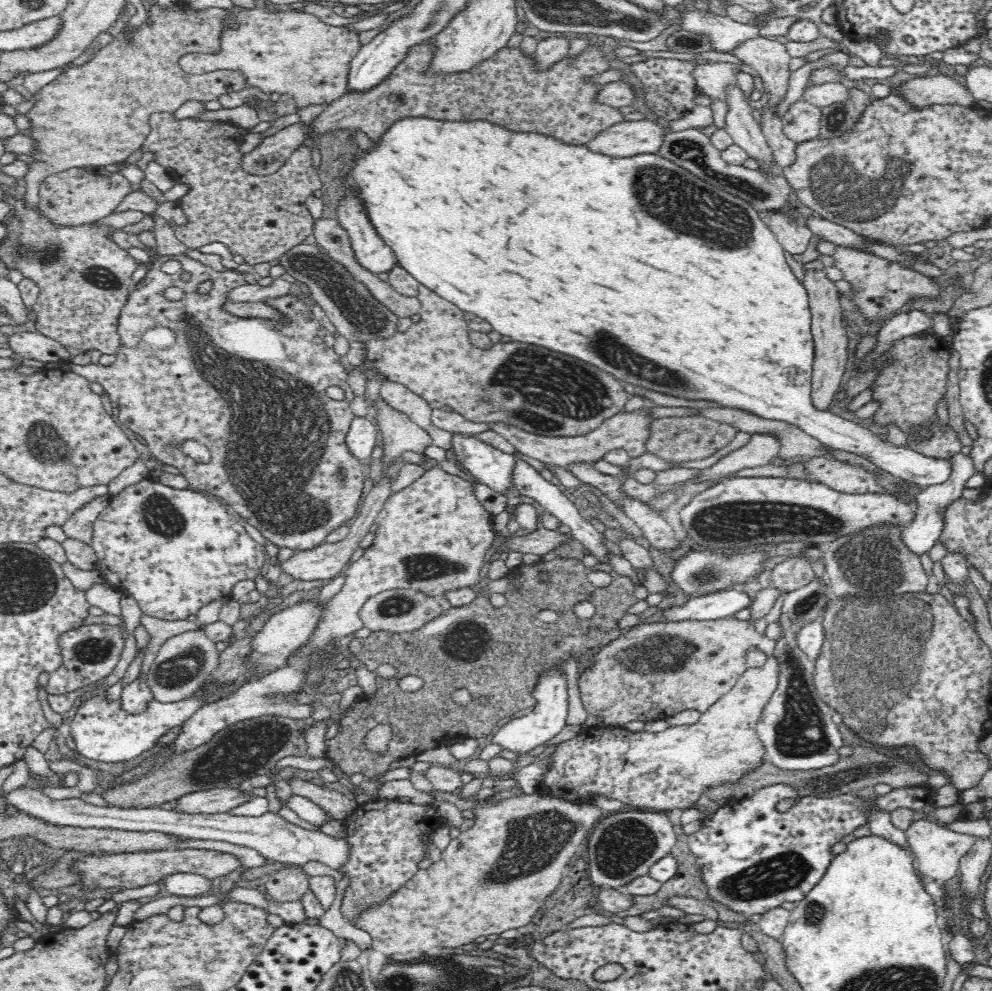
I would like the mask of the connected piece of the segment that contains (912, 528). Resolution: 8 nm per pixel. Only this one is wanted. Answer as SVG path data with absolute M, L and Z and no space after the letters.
M956 454L952 457L952 472L949 479L943 486L928 486L923 487L915 494L916 512L914 520L908 526L902 529L902 540L912 552L916 554L924 554L928 552L932 545L939 540L941 532L944 530L945 510L949 503L953 503L962 496L962 490L966 487L967 480L974 476L974 462L971 456L964 454Z

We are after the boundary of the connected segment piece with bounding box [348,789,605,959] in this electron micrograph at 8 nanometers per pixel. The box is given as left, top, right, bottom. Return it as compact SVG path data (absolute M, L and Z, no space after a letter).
M431 790L436 802L449 801L462 812L471 812L474 819L472 827L450 840L441 850L440 860L425 870L420 868L406 880L396 892L392 892L382 902L368 904L358 912L356 918L348 922L361 928L372 937L371 948L390 958L404 958L410 955L426 954L431 948L455 948L469 945L481 936L500 935L510 928L520 928L532 922L532 916L546 902L546 898L559 887L563 872L570 858L582 850L596 822L605 816L604 810L582 802L564 801L548 795L545 791L532 794L512 794L500 801L476 799L461 800L452 791Z

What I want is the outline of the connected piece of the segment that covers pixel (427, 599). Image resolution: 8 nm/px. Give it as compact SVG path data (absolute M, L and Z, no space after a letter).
M410 588L384 590L384 592L372 596L362 606L360 610L361 622L363 622L363 626L370 628L372 632L385 630L386 632L400 634L412 633L414 630L422 628L424 624L442 614L443 610L438 600L438 598L427 596L423 592Z

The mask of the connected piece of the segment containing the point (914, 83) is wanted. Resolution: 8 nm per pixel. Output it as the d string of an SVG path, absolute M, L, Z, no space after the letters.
M950 74L917 77L901 84L901 92L912 106L922 108L928 104L958 104L975 106L975 98L969 89Z

